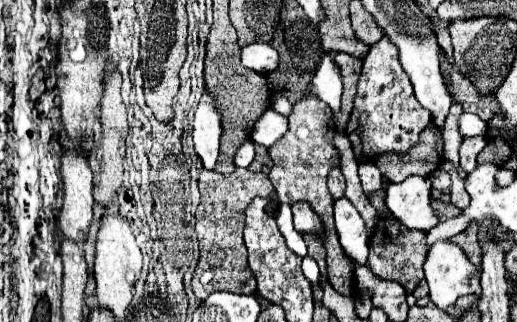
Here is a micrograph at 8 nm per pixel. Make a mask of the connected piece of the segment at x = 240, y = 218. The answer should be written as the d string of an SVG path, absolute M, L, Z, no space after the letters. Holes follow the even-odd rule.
M235 169L231 175L221 175L217 171L199 171L199 191L201 207L197 211L197 239L199 239L199 265L193 273L191 287L197 299L207 299L213 291L231 293L255 293L257 283L247 265L247 249L243 243L245 209L253 197L271 197L273 185L265 173L253 173L249 169ZM205 205L213 205L211 215L203 215Z

